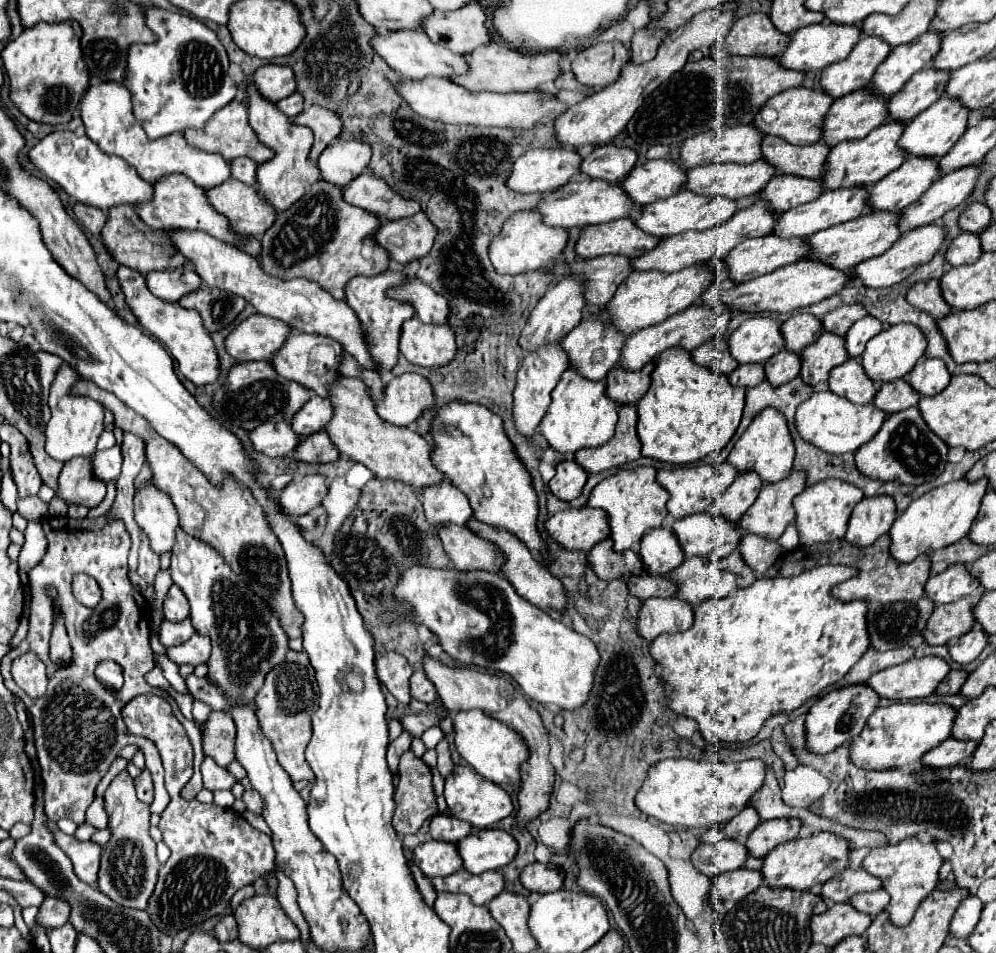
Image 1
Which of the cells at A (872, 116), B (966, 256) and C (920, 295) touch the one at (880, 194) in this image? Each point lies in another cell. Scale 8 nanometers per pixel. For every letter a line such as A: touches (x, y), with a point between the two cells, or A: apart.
A: apart
B: apart
C: apart

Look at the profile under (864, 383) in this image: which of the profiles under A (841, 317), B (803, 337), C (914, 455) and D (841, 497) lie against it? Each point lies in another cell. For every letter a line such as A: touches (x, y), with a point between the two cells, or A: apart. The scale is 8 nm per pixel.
A: apart
B: apart
C: apart
D: apart

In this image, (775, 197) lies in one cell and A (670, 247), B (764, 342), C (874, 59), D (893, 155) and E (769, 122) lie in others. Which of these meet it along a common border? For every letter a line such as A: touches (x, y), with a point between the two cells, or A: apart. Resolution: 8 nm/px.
A: touches (768, 207)
B: apart
C: apart
D: touches (823, 184)
E: apart

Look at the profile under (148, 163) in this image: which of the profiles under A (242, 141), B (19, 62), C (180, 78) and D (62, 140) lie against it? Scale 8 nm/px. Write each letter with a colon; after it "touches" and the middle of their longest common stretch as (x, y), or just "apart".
A: touches (204, 150)
B: touches (82, 98)
C: touches (140, 124)
D: touches (118, 156)

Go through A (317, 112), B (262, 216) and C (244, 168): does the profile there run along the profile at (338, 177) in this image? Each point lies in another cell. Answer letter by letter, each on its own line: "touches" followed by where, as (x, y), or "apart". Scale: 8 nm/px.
A: touches (325, 148)
B: apart
C: apart

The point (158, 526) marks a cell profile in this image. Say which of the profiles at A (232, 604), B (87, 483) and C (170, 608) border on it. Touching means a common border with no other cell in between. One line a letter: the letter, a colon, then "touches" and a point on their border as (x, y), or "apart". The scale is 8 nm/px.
A: touches (175, 538)
B: apart
C: apart

